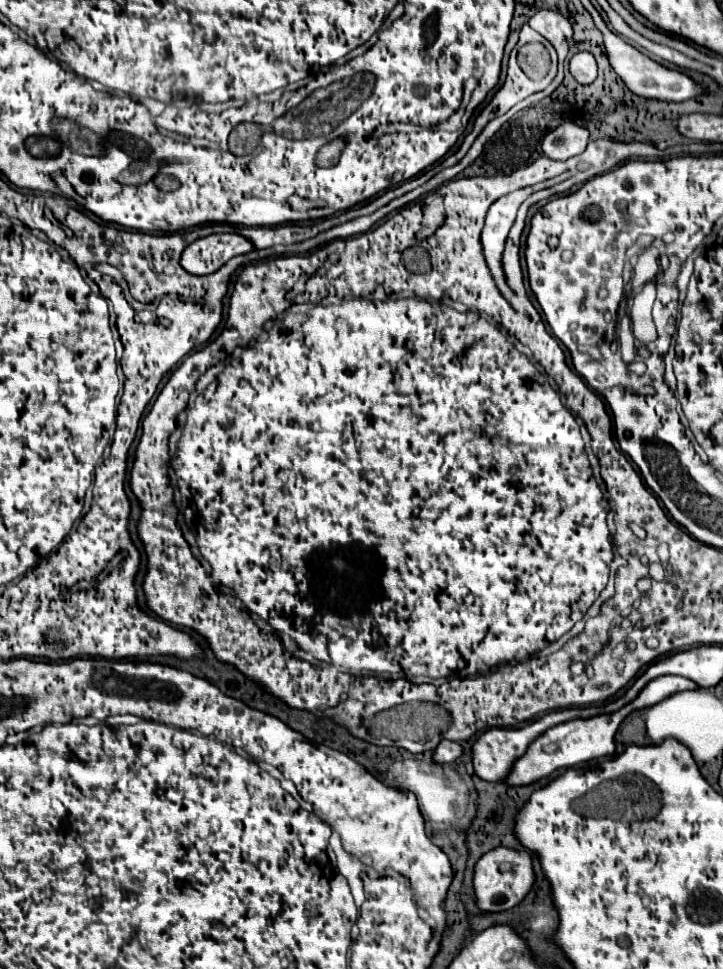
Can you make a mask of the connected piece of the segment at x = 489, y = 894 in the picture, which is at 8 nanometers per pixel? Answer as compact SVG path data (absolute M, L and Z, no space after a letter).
M498 846L490 852L486 852L474 872L474 890L478 898L478 906L488 912L502 912L512 906L516 906L524 896L532 890L536 882L534 866L532 866L532 856L528 850L514 850L506 846Z

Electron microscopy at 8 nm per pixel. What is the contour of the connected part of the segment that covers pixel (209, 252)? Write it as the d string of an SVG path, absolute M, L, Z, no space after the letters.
M212 234L192 242L184 252L180 264L190 274L212 274L234 256L256 250L256 246L242 234Z

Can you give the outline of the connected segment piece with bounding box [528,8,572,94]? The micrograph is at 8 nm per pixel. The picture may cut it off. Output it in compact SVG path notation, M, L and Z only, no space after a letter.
M538 10L530 22L528 22L536 32L540 32L546 40L552 42L552 46L556 48L558 52L558 78L548 86L546 94L550 94L554 88L558 88L560 84L560 76L562 76L562 62L566 60L568 56L568 50L570 50L570 42L572 42L572 26L568 22L568 18L564 18L558 10Z

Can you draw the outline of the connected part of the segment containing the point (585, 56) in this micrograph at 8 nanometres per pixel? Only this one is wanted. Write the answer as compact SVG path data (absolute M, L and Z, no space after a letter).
M578 52L570 60L570 74L580 84L590 84L596 78L596 58L590 52Z

